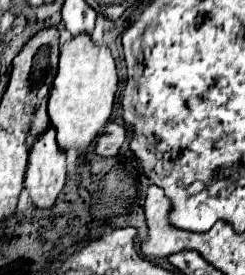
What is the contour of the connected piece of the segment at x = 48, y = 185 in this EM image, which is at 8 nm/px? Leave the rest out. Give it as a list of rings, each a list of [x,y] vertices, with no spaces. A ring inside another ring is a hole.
[[[49,127],[29,151],[29,169],[25,171],[25,189],[31,201],[45,209],[51,207],[61,193],[67,177],[65,151],[57,145],[55,133]]]

